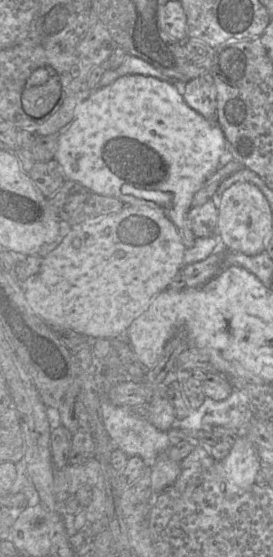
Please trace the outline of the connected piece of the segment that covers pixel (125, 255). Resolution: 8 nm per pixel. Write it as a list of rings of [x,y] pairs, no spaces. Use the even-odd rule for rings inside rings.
[[[125,205],[120,211],[98,216],[71,227],[61,242],[42,257],[39,272],[21,281],[32,310],[51,327],[73,329],[90,340],[125,338],[130,324],[144,313],[184,265],[187,248],[173,222],[160,210]]]

